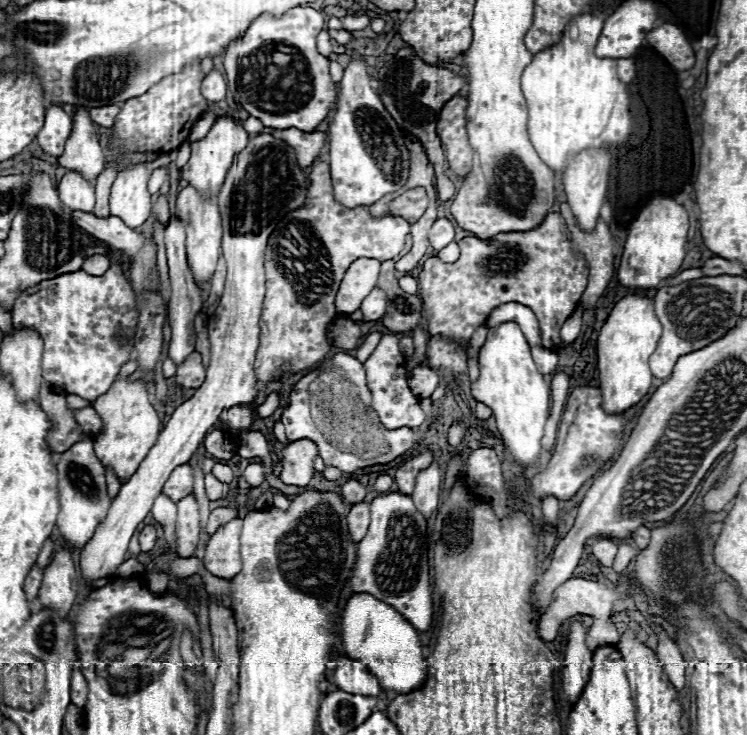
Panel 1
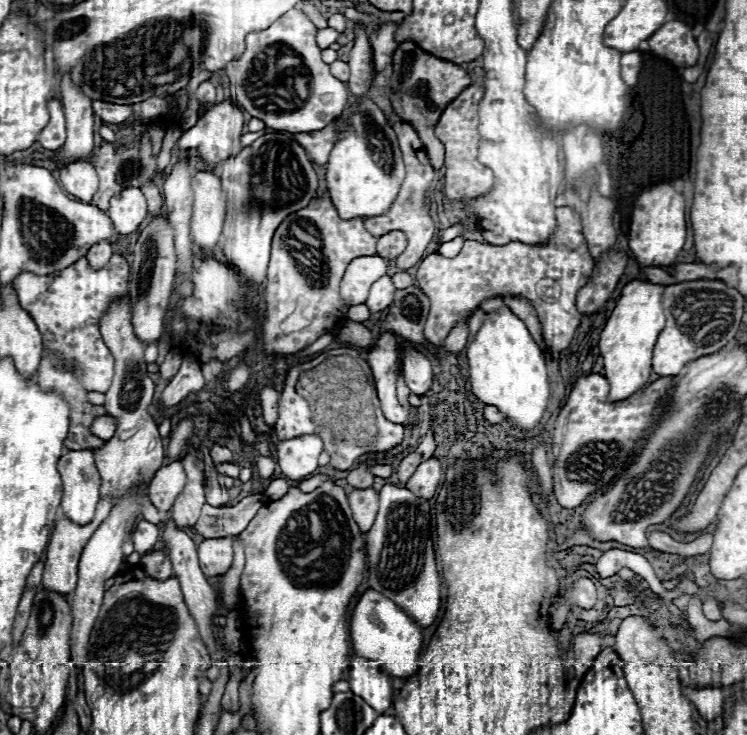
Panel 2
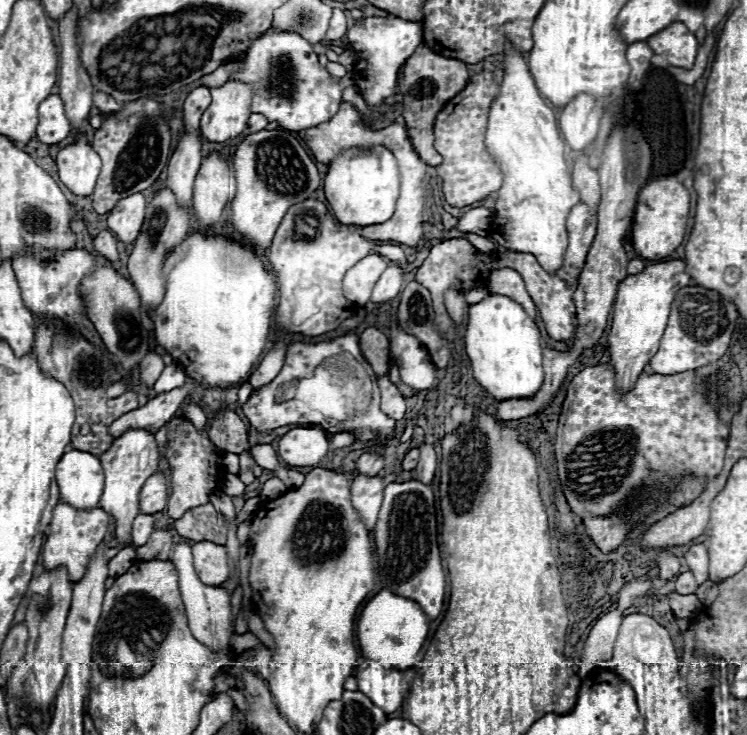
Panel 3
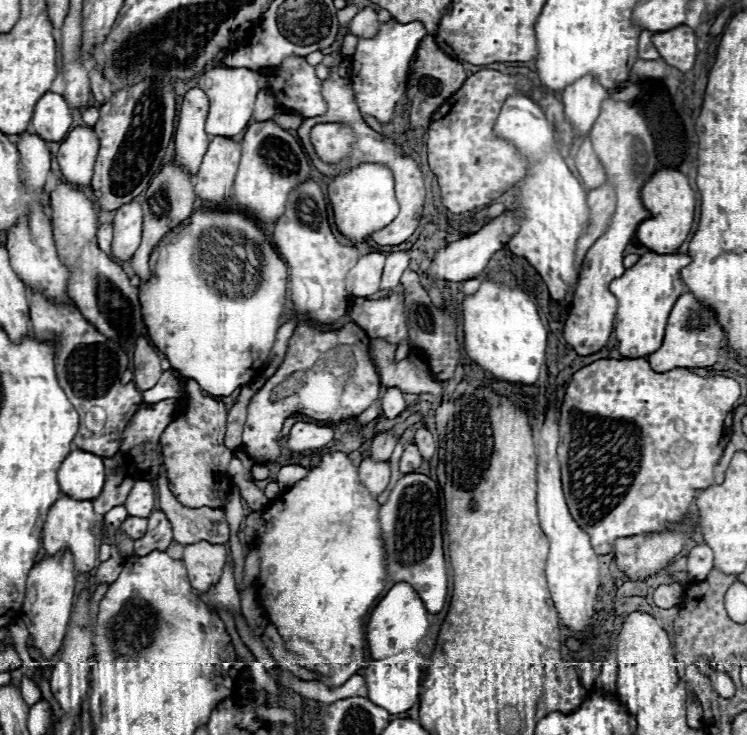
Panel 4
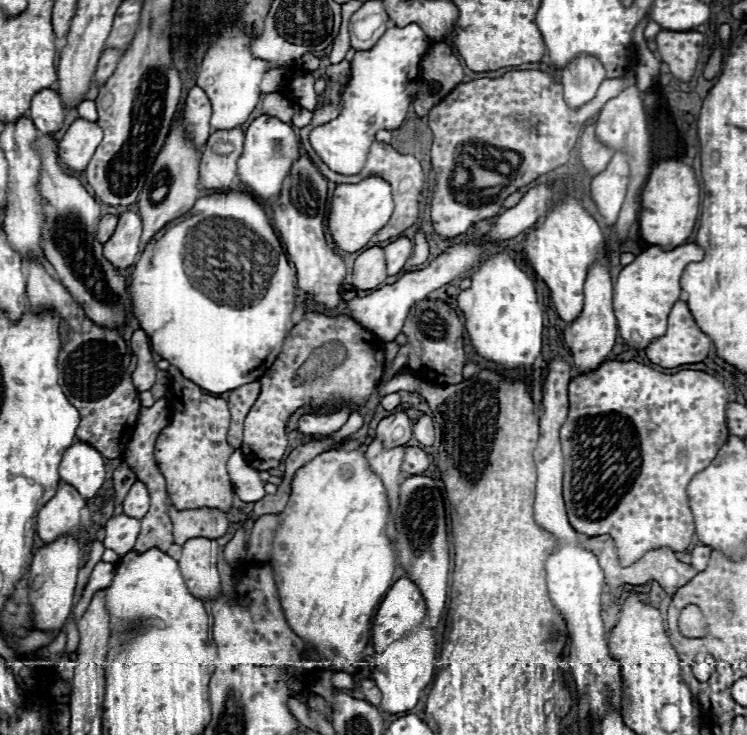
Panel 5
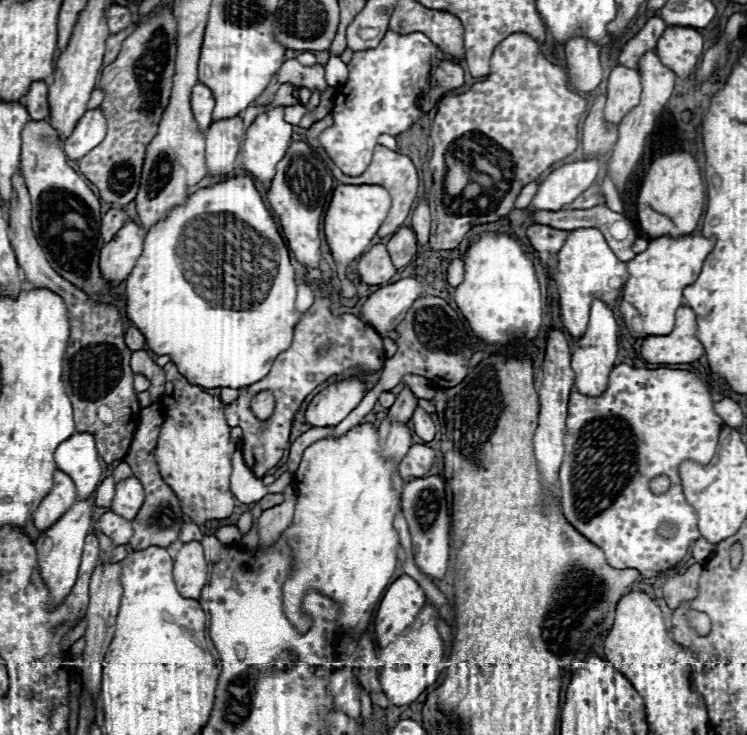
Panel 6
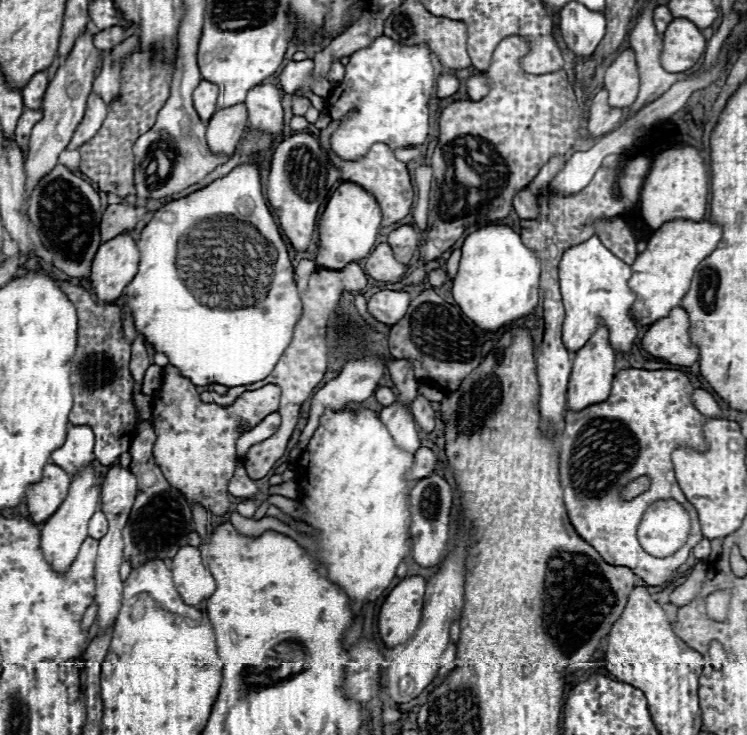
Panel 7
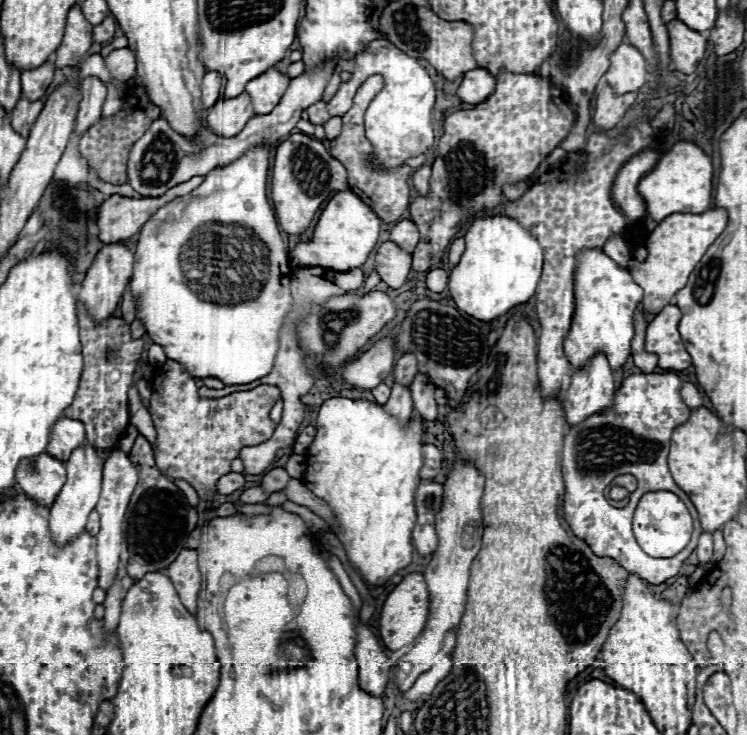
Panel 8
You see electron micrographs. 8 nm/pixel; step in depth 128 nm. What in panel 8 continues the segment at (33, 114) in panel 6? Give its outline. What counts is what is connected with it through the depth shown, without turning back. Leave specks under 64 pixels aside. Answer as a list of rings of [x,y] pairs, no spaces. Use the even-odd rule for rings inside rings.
[[[44,62],[40,68],[22,72],[22,94],[28,100],[44,98],[46,88],[50,86],[52,78],[54,78],[54,66],[50,62]]]

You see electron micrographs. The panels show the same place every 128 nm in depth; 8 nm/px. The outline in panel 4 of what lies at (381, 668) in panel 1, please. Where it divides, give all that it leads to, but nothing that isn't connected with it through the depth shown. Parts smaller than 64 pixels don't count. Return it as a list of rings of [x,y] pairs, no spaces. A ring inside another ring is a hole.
[[[394,584],[372,610],[366,626],[368,646],[374,660],[382,660],[404,650],[414,650],[416,644],[426,636],[426,632],[428,632],[428,612],[410,584]]]

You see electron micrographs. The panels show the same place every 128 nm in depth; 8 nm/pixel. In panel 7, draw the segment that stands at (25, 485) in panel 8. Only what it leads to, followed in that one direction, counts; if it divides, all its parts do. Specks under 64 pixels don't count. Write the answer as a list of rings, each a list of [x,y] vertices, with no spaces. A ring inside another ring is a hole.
[[[48,462],[44,466],[42,480],[26,488],[26,502],[28,502],[30,518],[34,522],[48,520],[66,498],[68,486],[70,486],[70,474],[64,472],[60,466]]]

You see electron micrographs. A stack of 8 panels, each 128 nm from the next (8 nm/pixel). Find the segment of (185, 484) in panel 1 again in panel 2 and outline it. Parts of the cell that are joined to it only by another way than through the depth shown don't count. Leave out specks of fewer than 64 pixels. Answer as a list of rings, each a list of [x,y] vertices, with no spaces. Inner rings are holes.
[[[170,462],[154,474],[148,486],[148,498],[160,512],[168,512],[176,496],[180,494],[182,486],[184,486],[184,468],[180,462]]]

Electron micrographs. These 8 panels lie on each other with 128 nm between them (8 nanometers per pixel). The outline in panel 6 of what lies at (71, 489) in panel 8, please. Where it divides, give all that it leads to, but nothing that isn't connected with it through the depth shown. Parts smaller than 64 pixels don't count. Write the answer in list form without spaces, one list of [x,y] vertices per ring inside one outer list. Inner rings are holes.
[[[92,496],[82,500],[76,498],[74,506],[68,508],[68,512],[64,512],[64,516],[60,520],[56,520],[56,524],[52,524],[52,528],[44,530],[40,534],[40,538],[36,540],[36,552],[38,552],[38,566],[40,566],[40,574],[44,578],[44,582],[50,588],[52,594],[52,602],[58,604],[62,602],[68,592],[72,590],[74,582],[76,582],[76,574],[78,574],[78,566],[80,566],[80,556],[82,556],[82,546],[84,546],[84,538],[88,536],[88,530],[92,526]]]

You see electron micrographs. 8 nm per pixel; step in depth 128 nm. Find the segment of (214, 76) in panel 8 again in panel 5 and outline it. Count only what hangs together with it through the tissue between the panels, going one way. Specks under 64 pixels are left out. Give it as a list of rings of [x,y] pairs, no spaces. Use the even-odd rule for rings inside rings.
[[[194,86],[188,92],[186,108],[184,108],[184,122],[186,130],[192,134],[192,140],[196,146],[204,146],[210,136],[210,100],[206,92],[200,86]]]

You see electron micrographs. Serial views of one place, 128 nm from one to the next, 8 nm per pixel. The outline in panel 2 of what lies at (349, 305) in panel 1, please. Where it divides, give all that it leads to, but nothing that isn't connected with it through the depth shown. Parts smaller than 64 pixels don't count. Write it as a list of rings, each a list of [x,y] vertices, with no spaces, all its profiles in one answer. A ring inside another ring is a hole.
[[[360,256],[348,266],[344,280],[340,284],[340,296],[348,306],[364,304],[368,298],[368,288],[386,274],[388,262],[380,256]]]

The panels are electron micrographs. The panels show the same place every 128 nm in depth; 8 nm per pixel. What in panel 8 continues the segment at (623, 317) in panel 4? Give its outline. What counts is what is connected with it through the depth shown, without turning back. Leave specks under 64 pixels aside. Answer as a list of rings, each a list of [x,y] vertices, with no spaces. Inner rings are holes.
[[[710,208],[702,214],[672,214],[664,218],[648,236],[648,258],[640,264],[640,272],[632,272],[636,284],[644,288],[642,308],[658,314],[664,306],[674,304],[674,294],[686,286],[686,280],[710,244],[724,232],[728,224],[728,212],[722,208]]]

